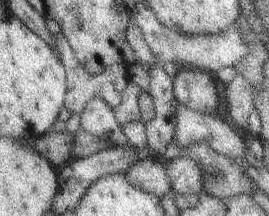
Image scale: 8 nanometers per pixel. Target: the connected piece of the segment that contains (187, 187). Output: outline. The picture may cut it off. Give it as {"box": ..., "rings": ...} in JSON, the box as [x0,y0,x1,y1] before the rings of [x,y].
{"box":[164,154,202,195],"rings":[[[182,154],[164,161],[166,174],[170,178],[170,188],[175,193],[194,195],[202,191],[200,166]]]}

